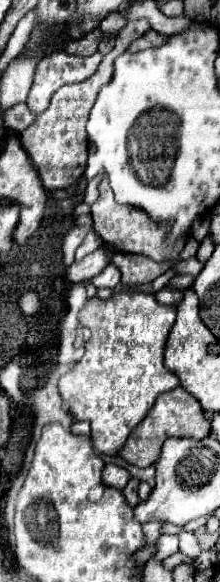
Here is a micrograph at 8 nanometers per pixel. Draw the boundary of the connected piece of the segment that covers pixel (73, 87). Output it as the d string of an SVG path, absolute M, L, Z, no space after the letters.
M146 18L128 22L116 36L116 46L104 56L100 62L98 70L86 78L84 82L62 86L58 92L54 92L50 106L36 116L34 126L28 126L24 132L20 132L20 142L26 154L30 156L36 172L40 174L40 180L46 190L58 190L58 188L68 188L72 186L86 168L86 158L88 158L88 134L86 134L86 122L88 114L92 110L92 104L96 100L96 94L102 84L110 82L112 78L112 64L114 60L130 46L132 40L140 38L144 32L150 30L150 22Z

